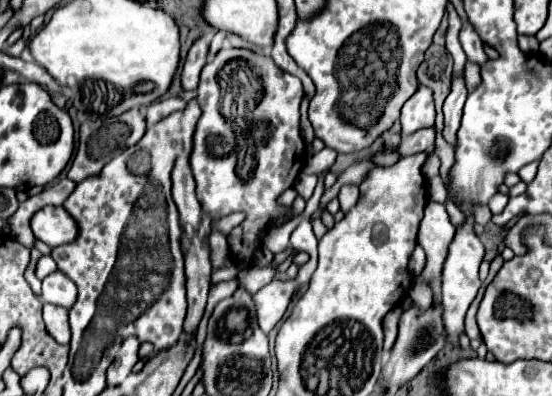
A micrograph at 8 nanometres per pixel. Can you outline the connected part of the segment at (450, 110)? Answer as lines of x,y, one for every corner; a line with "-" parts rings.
463,74
453,76
451,92
449,92
449,96
445,100
445,106
443,106
443,112
445,112
445,130
443,130
443,136
451,144
455,144
455,134
459,130
461,110
463,110
465,100
467,100
467,86
463,82

